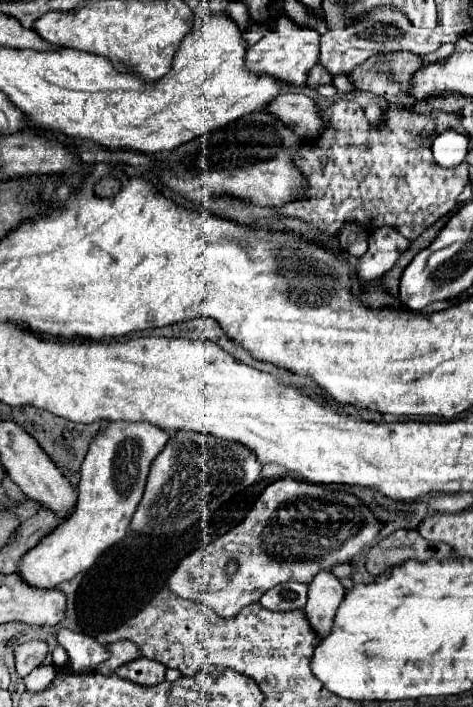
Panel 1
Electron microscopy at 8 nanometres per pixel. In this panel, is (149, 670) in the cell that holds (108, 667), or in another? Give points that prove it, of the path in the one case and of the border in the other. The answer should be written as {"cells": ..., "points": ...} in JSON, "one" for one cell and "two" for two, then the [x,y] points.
{"cells":"two","points":[[116,674],[117,669],[120,669],[123,665],[129,664],[131,663],[131,661],[136,661],[138,658],[144,656]]}

